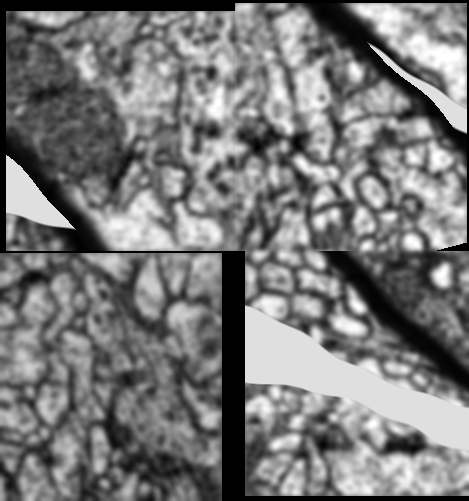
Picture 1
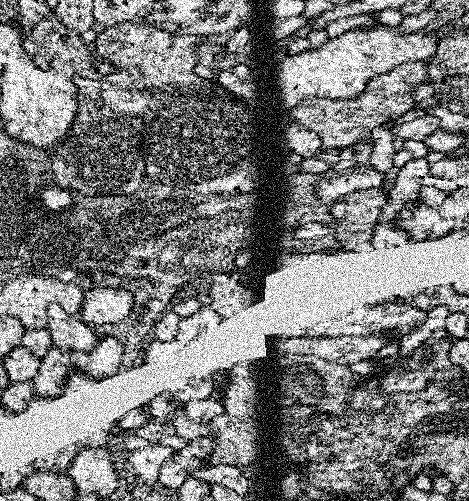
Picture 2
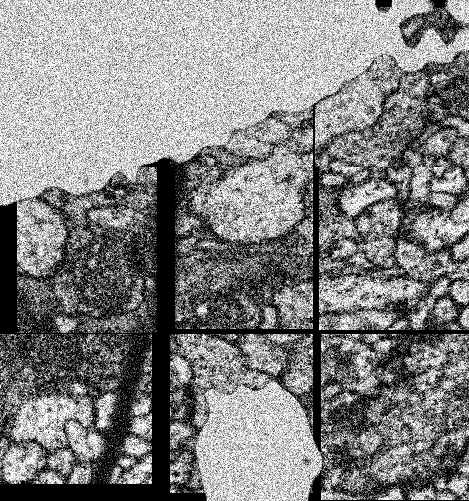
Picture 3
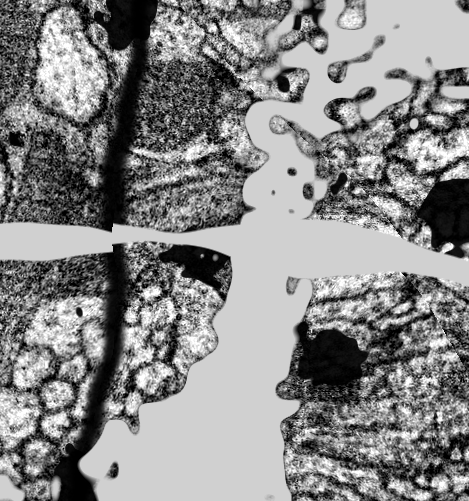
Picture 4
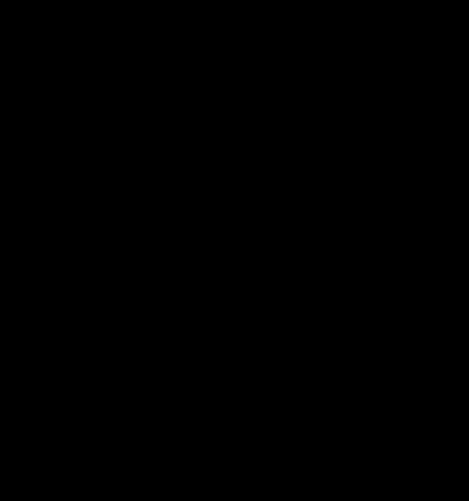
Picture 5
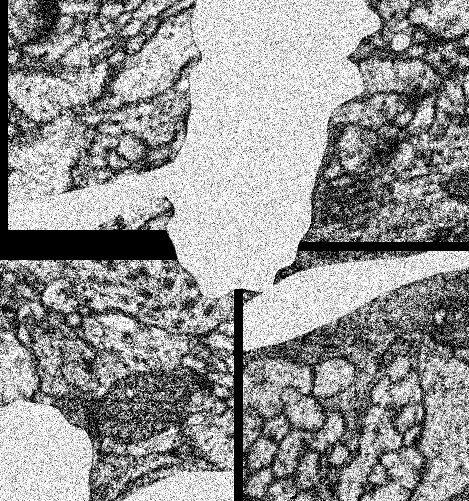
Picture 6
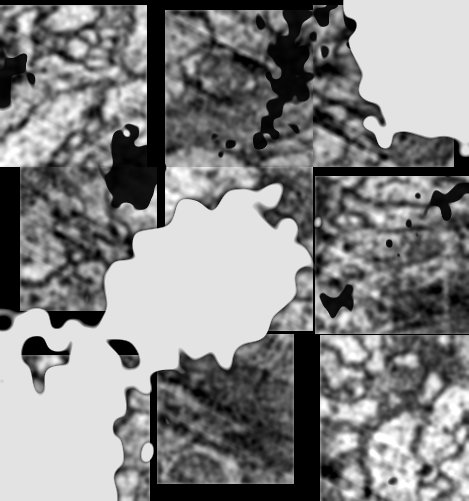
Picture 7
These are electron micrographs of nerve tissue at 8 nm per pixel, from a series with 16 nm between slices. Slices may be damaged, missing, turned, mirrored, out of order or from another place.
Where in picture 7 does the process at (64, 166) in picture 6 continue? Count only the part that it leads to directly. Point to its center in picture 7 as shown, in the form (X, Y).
(191, 169)

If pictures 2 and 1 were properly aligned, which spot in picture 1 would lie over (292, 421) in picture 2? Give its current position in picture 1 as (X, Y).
(163, 367)

